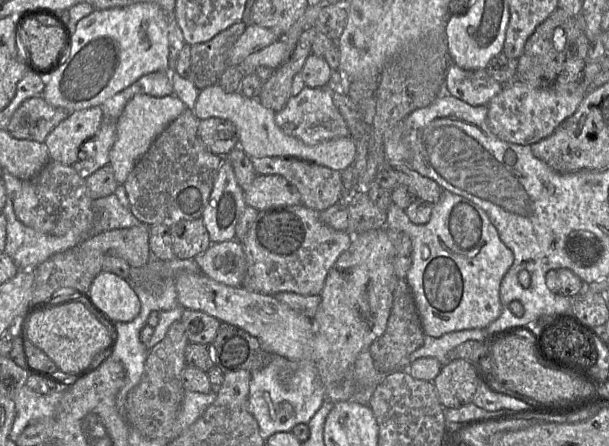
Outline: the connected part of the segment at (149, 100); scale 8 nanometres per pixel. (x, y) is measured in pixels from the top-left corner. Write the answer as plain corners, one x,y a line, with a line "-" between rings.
136,94
127,102
116,120
116,140
109,152
109,165
118,184
124,184
137,161
147,152
157,136
186,109
183,101
173,94
164,97

